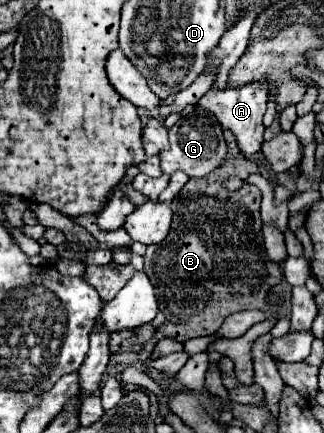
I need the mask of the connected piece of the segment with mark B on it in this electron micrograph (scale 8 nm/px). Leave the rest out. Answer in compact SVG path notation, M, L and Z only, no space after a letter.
M231 151L225 163L217 167L217 171L201 179L189 179L187 185L181 189L181 193L171 201L171 211L173 211L171 231L161 245L149 245L145 253L145 275L149 275L149 281L153 283L153 287L157 287L157 297L161 297L159 311L165 313L165 323L157 327L153 339L143 343L143 349L139 353L141 361L149 359L153 347L163 337L183 343L193 337L213 335L221 327L227 315L235 311L267 307L269 289L279 285L281 281L281 267L267 259L267 253L263 247L261 217L259 217L259 205L261 205L259 189L249 183L243 183L239 191L223 189L223 181L229 175L239 175L241 179L245 179L251 173L259 173L257 163L243 159L239 151L237 153Z

